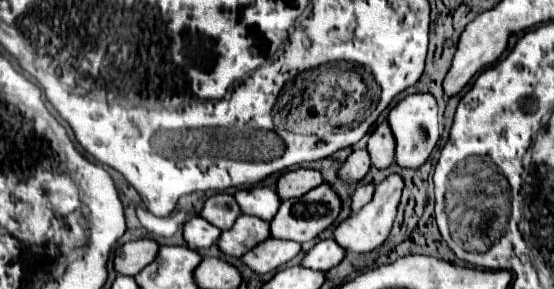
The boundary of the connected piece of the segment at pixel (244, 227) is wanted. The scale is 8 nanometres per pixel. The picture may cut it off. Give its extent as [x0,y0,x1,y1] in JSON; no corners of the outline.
[218,215,270,257]

